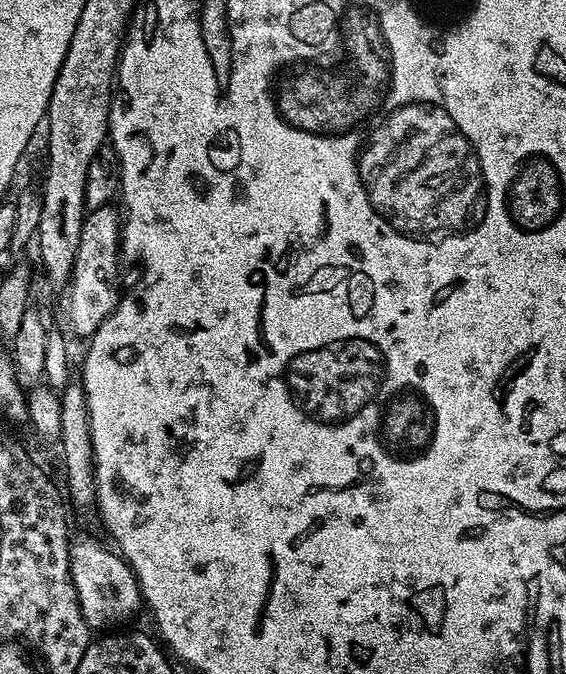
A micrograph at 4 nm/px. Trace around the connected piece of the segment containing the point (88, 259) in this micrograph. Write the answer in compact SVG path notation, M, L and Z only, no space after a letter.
M115 207L91 209L84 217L82 239L78 242L78 254L74 258L72 276L68 279L68 305L64 308L64 320L68 323L67 331L76 336L90 338L102 326L102 322L116 308L121 298L121 291L116 290L116 267L122 264L120 255L120 234L122 216Z

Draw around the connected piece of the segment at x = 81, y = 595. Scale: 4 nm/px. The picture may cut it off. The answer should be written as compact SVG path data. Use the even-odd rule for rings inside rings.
M80 536L68 545L70 572L74 586L78 590L78 602L82 606L82 618L86 618L89 629L116 630L139 608L142 608L140 583L132 572L132 567L124 561L119 551L92 536ZM112 551L112 552L111 552Z

